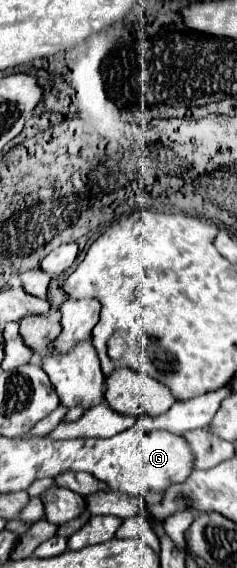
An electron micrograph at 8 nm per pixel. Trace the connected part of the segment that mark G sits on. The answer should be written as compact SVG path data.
M151 431L141 437L137 449L129 457L129 465L123 469L123 473L113 483L113 487L117 491L125 491L135 497L141 497L145 489L163 493L169 485L177 481L185 481L185 477L189 477L189 473L193 471L193 463L195 463L195 455L183 435L169 431Z

